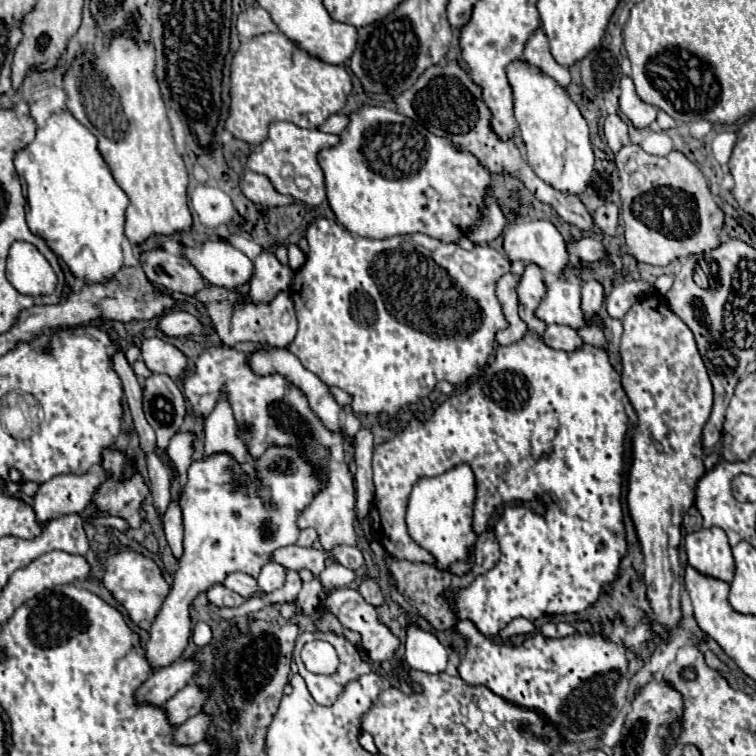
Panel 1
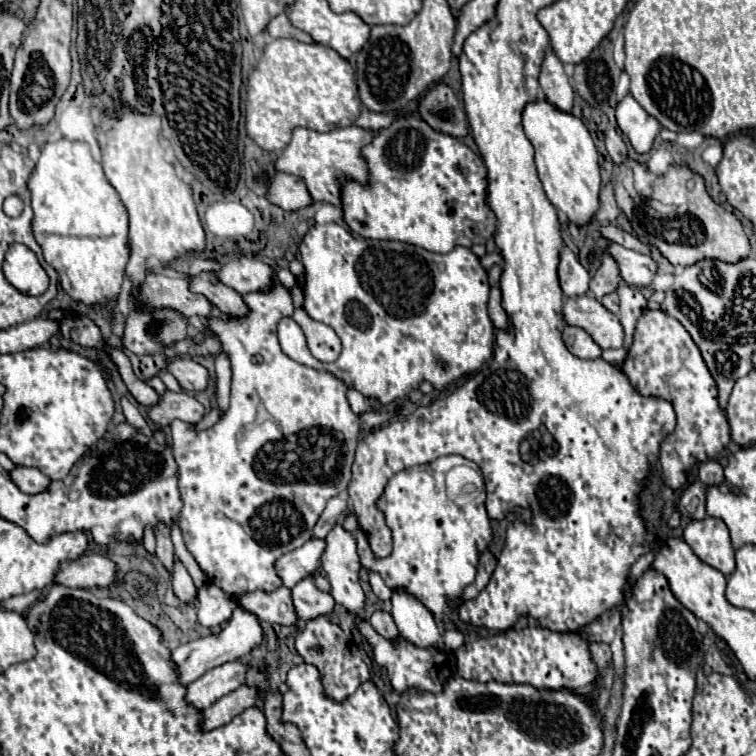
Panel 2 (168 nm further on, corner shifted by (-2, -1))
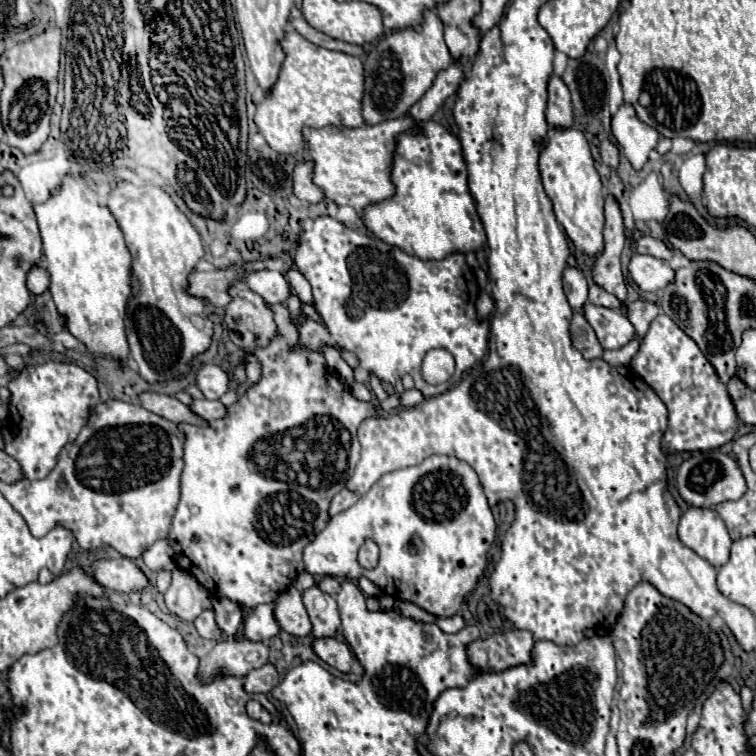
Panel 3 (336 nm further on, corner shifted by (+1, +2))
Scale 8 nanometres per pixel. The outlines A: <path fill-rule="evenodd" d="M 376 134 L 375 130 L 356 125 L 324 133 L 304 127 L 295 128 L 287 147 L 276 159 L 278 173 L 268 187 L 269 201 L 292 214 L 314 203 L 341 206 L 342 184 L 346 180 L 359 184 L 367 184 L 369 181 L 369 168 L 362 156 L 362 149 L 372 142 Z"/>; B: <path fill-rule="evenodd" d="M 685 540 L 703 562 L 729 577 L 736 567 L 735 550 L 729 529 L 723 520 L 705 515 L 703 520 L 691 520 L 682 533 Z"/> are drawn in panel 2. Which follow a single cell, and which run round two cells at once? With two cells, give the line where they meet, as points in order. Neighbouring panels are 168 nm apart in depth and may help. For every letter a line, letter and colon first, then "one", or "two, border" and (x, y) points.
A: two, border (278, 172), (293, 173), (299, 177), (304, 182), (314, 202)
B: one

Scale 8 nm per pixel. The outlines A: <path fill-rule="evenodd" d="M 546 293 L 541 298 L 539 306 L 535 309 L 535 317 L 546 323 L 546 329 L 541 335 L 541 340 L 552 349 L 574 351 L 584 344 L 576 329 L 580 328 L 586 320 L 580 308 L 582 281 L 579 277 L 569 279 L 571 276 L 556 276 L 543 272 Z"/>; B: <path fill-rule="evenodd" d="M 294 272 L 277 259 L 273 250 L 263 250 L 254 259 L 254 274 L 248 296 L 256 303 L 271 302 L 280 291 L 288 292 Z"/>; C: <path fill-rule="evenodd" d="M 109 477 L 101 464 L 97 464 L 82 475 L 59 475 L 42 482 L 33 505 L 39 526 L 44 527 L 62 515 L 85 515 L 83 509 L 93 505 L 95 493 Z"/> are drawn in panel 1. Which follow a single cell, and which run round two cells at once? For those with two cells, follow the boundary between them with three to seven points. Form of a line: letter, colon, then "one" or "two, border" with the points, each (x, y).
A: two, border (546, 324), (566, 324), (575, 330)
B: one
C: one

